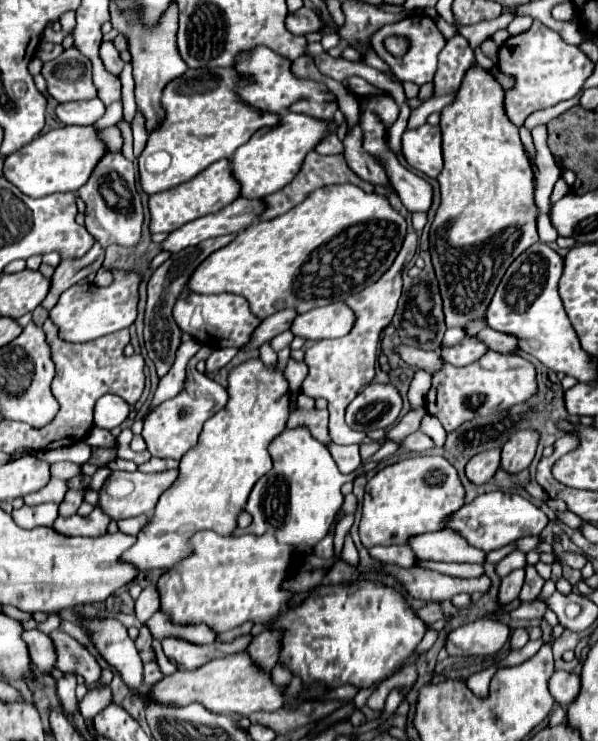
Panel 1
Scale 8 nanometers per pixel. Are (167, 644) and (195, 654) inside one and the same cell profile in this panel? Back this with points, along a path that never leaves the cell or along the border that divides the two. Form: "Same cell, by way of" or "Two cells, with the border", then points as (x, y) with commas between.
Same cell, by way of (190, 650)

